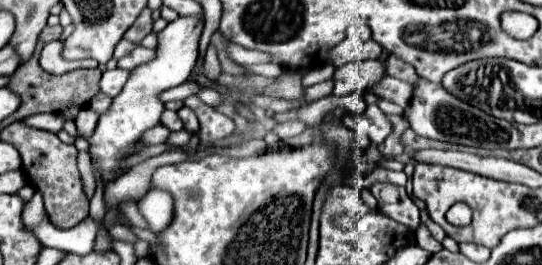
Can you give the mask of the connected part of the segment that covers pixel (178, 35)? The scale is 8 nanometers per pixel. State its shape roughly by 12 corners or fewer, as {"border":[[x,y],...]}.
{"border":[[200,21],[158,33],[156,57],[130,73],[86,141],[102,185],[128,173],[162,91],[188,81]]}

